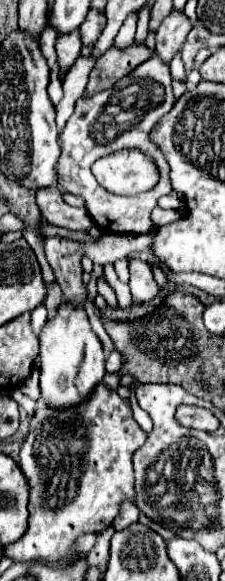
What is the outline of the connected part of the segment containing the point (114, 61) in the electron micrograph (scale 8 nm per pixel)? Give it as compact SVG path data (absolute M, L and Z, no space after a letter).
M134 42L128 48L114 48L112 46L108 52L104 52L98 58L98 62L90 74L86 92L92 94L92 92L106 90L106 88L114 86L116 80L130 74L130 70L134 70L138 64L146 62L154 54L156 54L156 50L150 50L146 46L146 42L142 42L142 44Z

